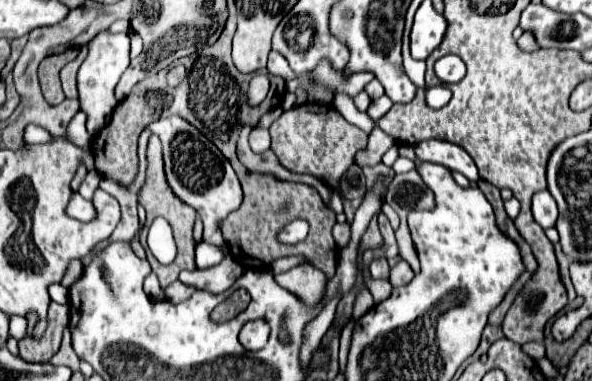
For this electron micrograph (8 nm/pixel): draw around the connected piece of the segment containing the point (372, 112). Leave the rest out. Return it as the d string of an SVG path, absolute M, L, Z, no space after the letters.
M381 96L381 98L377 98L377 100L373 100L371 102L371 106L369 106L369 110L367 110L367 114L369 114L369 118L371 120L379 120L379 118L383 118L383 114L389 110L393 106L393 102L391 102L391 98L389 96Z

